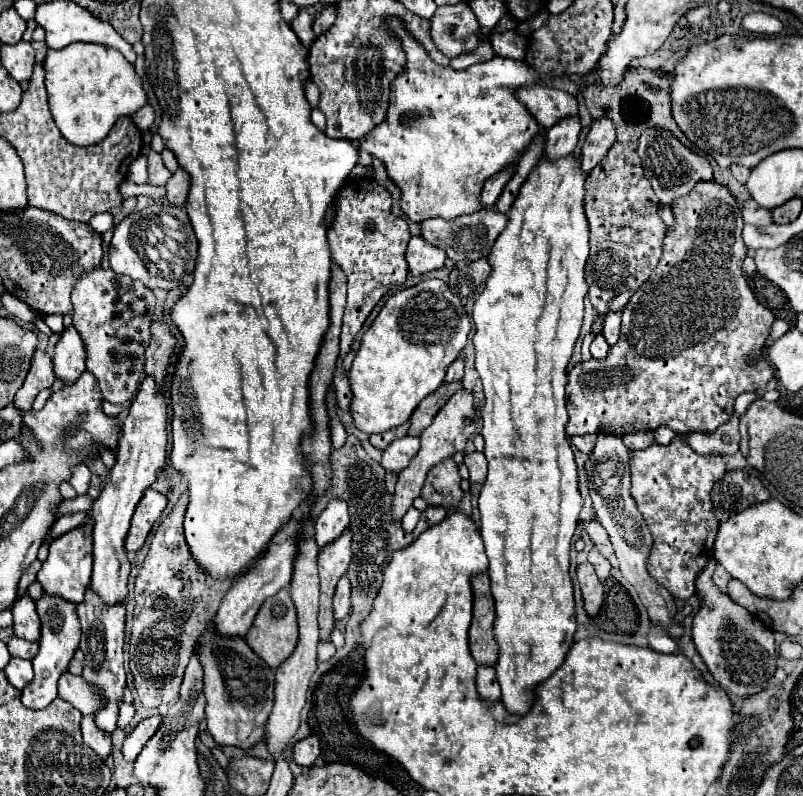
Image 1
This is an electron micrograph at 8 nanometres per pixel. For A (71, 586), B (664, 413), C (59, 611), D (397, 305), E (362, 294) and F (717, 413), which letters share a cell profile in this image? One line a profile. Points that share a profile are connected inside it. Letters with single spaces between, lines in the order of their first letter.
A
B F
C
D
E

